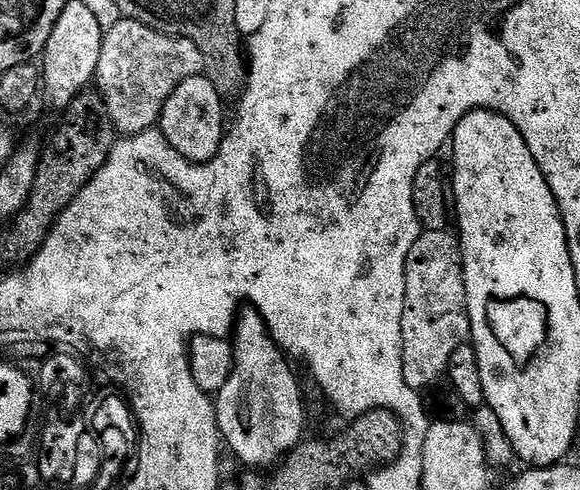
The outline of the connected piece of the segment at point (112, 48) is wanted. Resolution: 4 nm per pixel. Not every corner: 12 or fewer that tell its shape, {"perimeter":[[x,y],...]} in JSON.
{"perimeter":[[121,17],[95,87],[122,136],[156,128],[202,74],[191,41]]}

